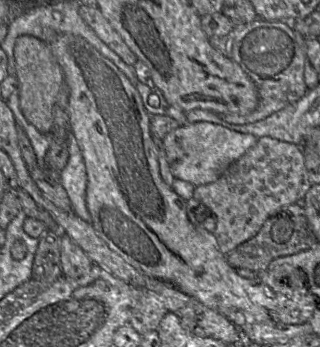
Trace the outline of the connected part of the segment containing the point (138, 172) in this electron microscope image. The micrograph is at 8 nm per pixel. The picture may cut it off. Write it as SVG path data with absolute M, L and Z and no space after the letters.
M59 34L48 43L69 88L70 132L82 154L86 171L86 207L90 224L111 250L144 274L168 282L184 294L222 314L238 328L247 320L270 322L276 295L263 283L241 277L218 248L213 233L190 222L187 200L180 197L160 174L158 149L151 132L151 117L128 77L91 44L72 34Z

